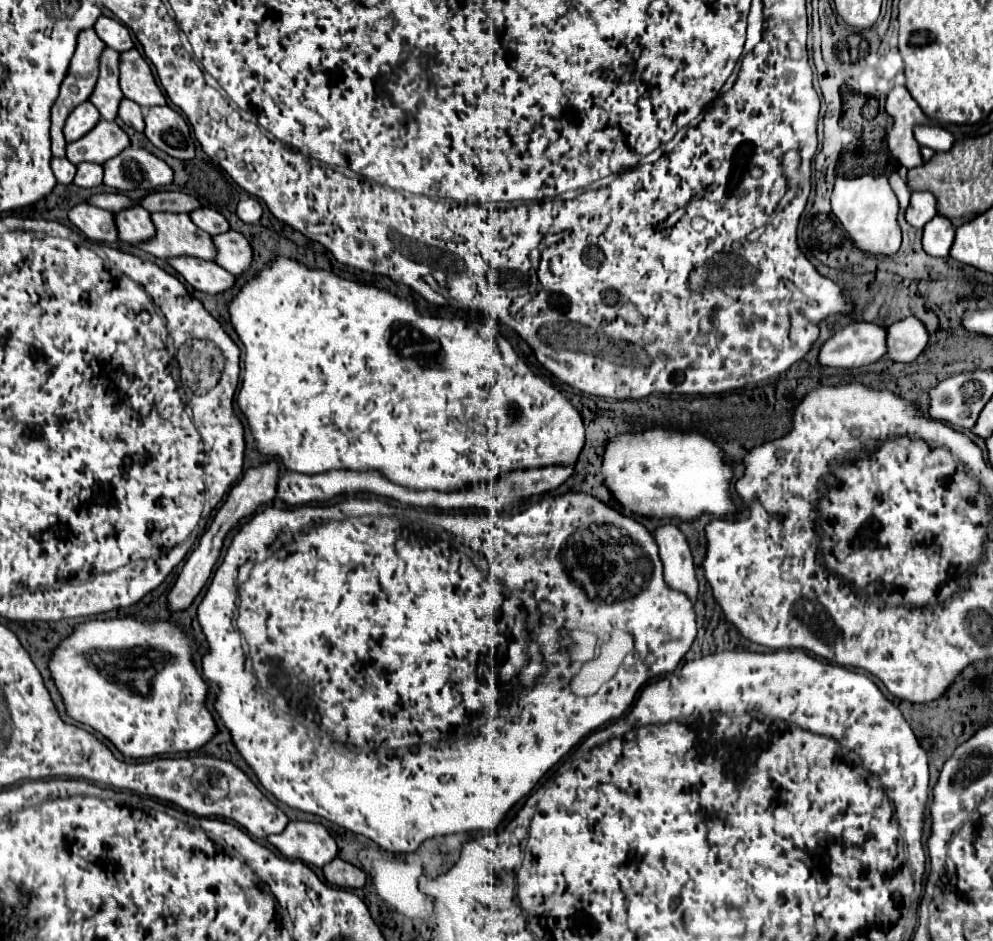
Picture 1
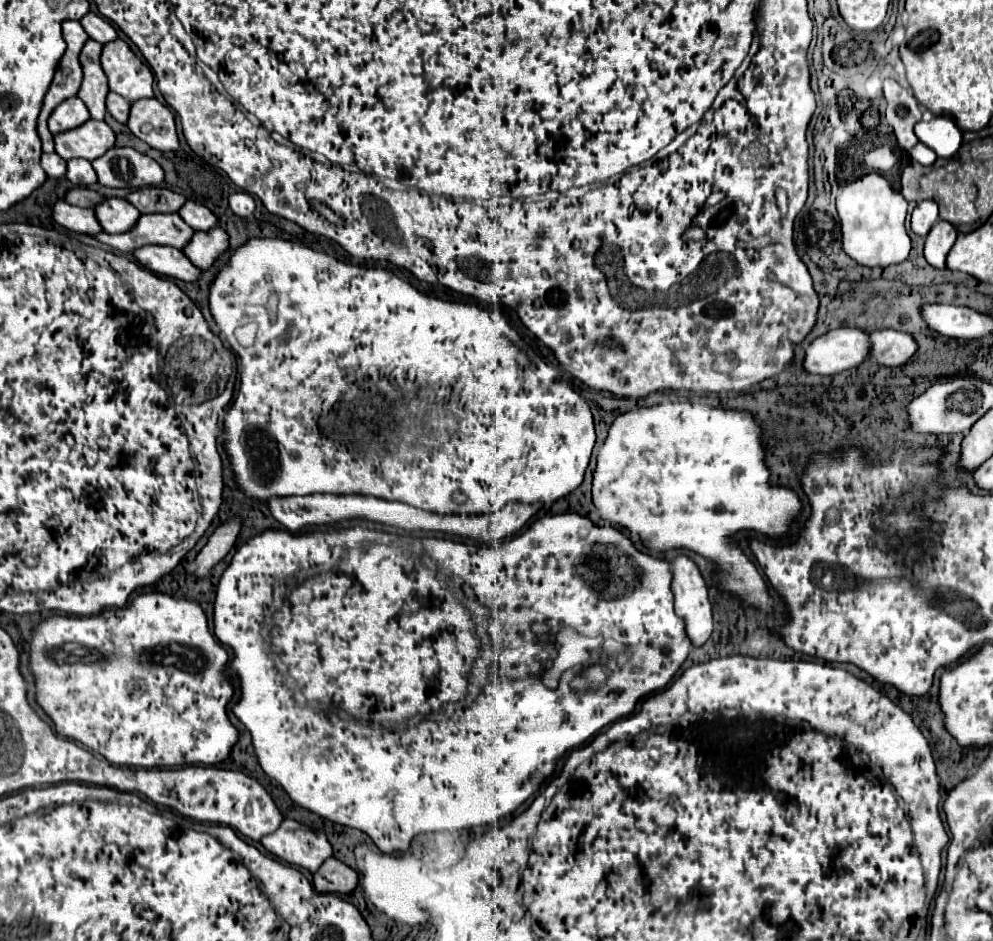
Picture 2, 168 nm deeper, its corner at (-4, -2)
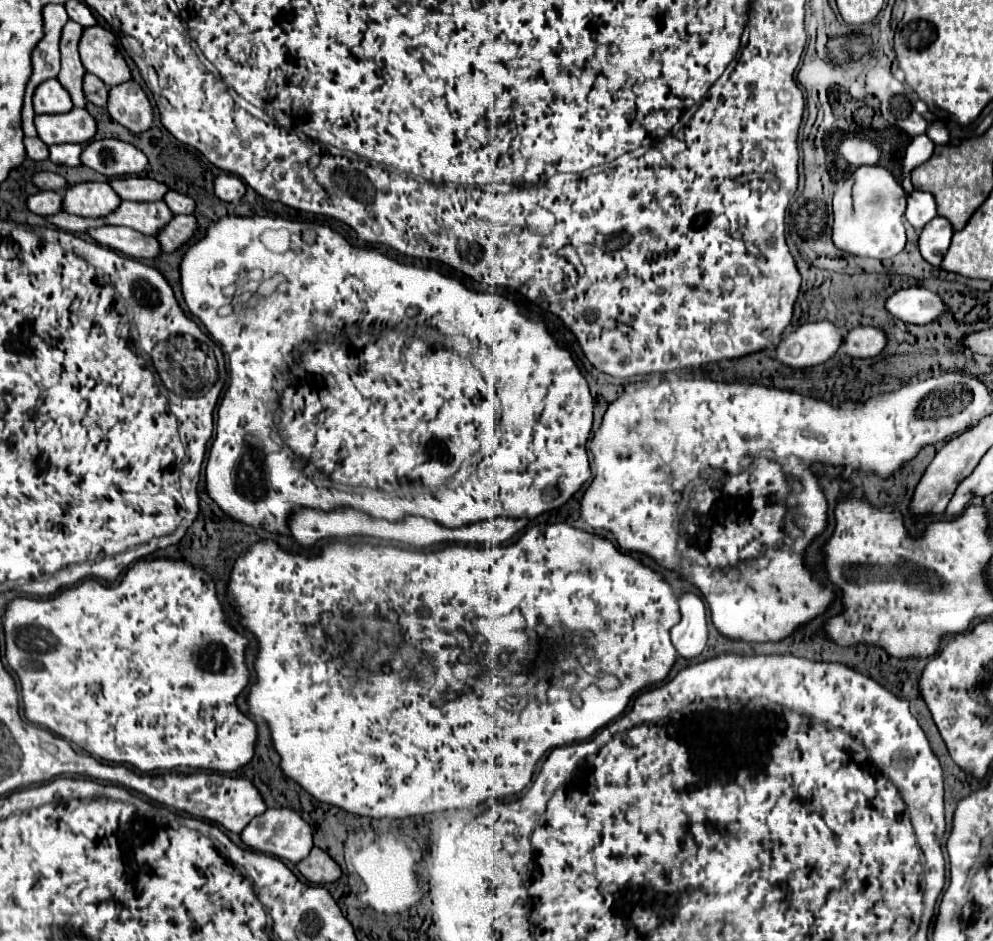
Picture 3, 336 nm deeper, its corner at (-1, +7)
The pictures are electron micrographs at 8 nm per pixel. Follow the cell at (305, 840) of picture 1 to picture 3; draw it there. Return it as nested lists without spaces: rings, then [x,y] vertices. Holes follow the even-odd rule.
[[[281,808],[281,810],[267,810],[263,816],[257,816],[255,820],[251,820],[247,824],[247,828],[241,832],[241,840],[251,850],[273,854],[277,858],[283,858],[283,860],[297,864],[313,848],[313,830],[297,812],[293,812],[289,808]]]

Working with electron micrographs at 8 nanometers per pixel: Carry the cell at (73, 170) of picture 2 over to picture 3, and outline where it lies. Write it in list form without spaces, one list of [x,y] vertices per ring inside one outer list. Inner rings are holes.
[[[79,144],[49,146],[49,160],[53,164],[77,168],[77,166],[81,166],[81,152],[83,152],[83,146],[79,146]]]

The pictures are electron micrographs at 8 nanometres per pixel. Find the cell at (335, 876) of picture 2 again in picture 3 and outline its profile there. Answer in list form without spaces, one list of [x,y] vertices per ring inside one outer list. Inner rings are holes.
[[[313,848],[311,854],[297,864],[299,872],[313,884],[335,882],[341,878],[341,866],[321,848]]]

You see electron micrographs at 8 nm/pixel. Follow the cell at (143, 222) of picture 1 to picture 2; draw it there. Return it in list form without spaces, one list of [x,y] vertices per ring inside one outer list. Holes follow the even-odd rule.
[[[108,197],[102,203],[98,203],[94,207],[94,215],[102,231],[108,233],[128,231],[132,229],[132,223],[136,223],[136,217],[140,217],[138,209],[134,205],[128,205],[128,201],[120,197]]]

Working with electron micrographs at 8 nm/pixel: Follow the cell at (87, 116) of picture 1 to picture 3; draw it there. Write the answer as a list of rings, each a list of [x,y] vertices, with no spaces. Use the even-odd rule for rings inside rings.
[[[47,80],[37,88],[33,96],[33,106],[35,114],[61,114],[73,108],[73,102],[69,92],[65,92],[65,88],[61,88],[57,80]]]

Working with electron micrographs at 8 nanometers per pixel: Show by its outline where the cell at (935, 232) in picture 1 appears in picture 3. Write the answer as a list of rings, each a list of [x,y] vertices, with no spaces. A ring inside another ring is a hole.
[[[935,216],[931,222],[925,224],[921,236],[919,236],[919,250],[921,250],[921,256],[933,264],[933,266],[939,266],[947,248],[949,248],[949,242],[951,242],[951,236],[953,236],[953,228],[949,224],[949,220],[941,218],[941,216]]]

